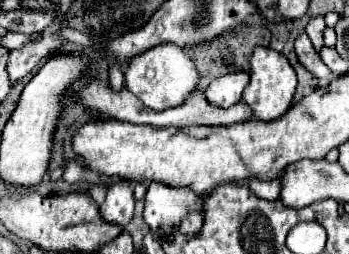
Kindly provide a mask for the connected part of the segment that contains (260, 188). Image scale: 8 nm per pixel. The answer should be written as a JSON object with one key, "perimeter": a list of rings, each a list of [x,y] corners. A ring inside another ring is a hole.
{"perimeter":[[[244,179],[242,185],[246,185],[248,189],[252,189],[252,193],[256,193],[258,197],[264,199],[278,199],[278,181],[258,181],[258,179]]]}

